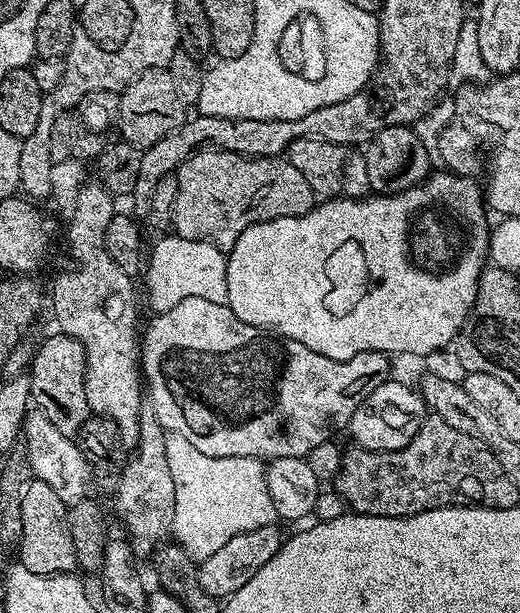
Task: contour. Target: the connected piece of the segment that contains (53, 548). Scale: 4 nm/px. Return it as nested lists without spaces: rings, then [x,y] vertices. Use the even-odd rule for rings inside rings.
[[[33,478],[22,495],[21,501],[21,537],[17,544],[18,562],[30,575],[65,575],[76,570],[73,537],[69,533],[67,520],[68,504],[53,493],[45,481]]]

